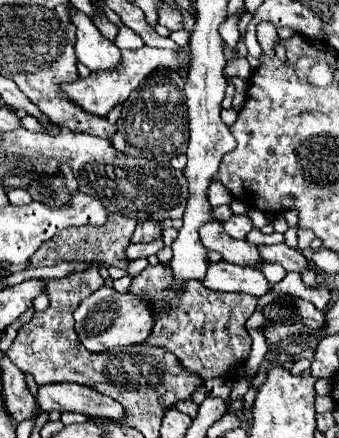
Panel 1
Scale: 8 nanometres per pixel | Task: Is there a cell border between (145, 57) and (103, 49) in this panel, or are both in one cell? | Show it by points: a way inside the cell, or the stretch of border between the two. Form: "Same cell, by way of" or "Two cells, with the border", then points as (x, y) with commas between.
Two cells, with the border (91, 72), (113, 71), (114, 68), (119, 67), (122, 63), (121, 51)

